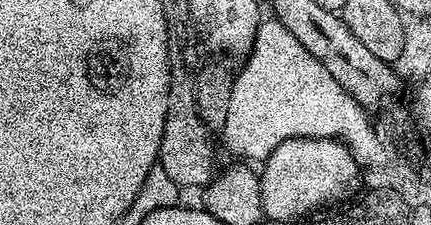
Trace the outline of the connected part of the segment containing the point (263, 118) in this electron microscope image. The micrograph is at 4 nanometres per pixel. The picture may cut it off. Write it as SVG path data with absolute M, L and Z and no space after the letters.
M261 21L252 51L243 61L235 80L232 107L226 115L222 134L225 148L237 154L240 157L237 159L263 163L280 144L291 138L334 138L358 151L368 151L373 145L372 133L377 127L368 119L369 111L358 105L354 96L348 94L342 84L322 68L319 60L310 56L310 52L306 52L306 48L302 48L302 44L278 21Z

